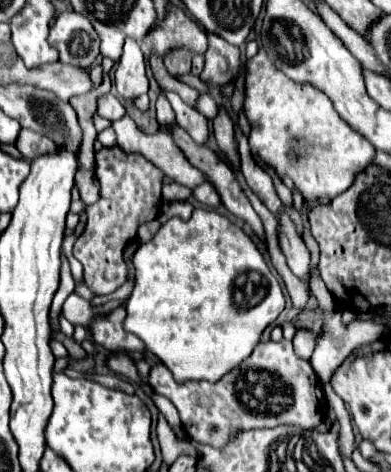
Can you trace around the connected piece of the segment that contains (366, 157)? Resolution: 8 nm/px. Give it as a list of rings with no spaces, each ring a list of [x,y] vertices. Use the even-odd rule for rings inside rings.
[[[259,49],[259,53],[249,59],[247,65],[249,77],[245,79],[243,109],[251,123],[251,151],[273,165],[281,177],[289,175],[303,197],[337,197],[339,193],[349,189],[353,177],[363,167],[371,165],[371,159],[375,155],[373,145],[339,117],[339,113],[323,93],[317,93],[317,89],[313,89],[311,85],[297,85],[295,81],[289,81],[289,77],[285,77],[279,69],[275,69],[263,49]]]

